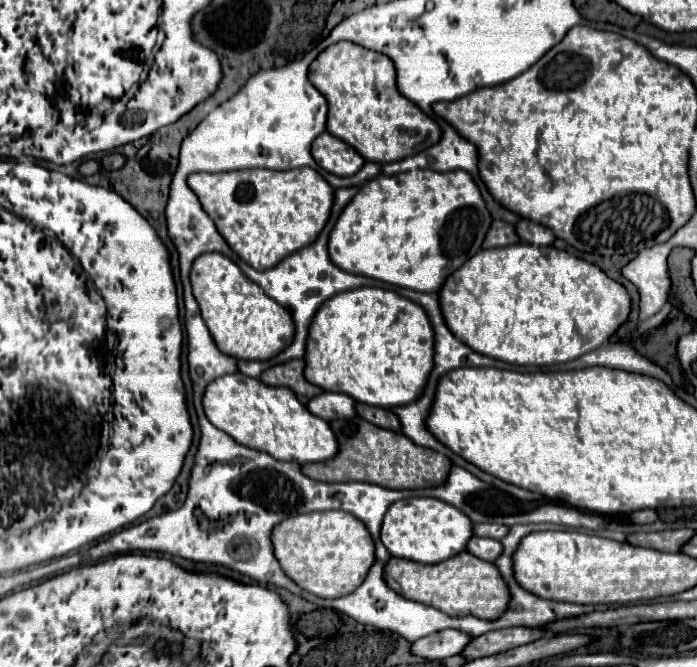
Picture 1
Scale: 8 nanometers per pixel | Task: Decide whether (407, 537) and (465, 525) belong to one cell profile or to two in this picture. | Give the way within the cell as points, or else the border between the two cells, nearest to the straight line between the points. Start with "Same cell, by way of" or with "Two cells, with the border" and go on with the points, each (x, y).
Same cell, by way of (427, 537), (438, 529)

